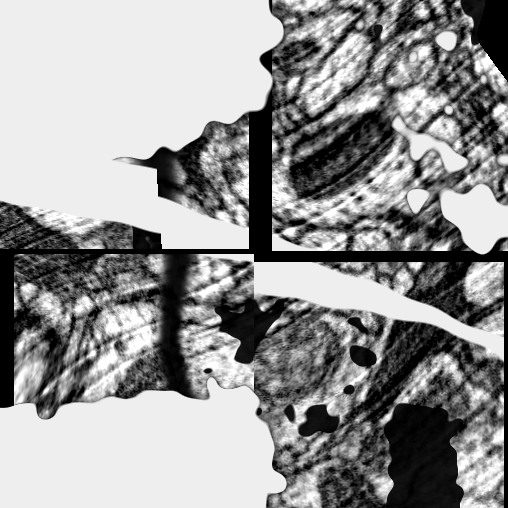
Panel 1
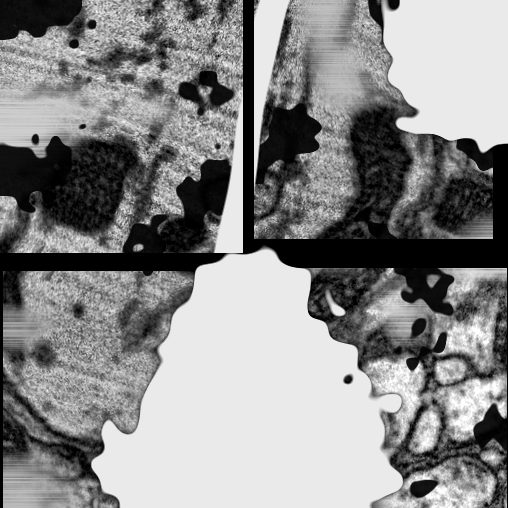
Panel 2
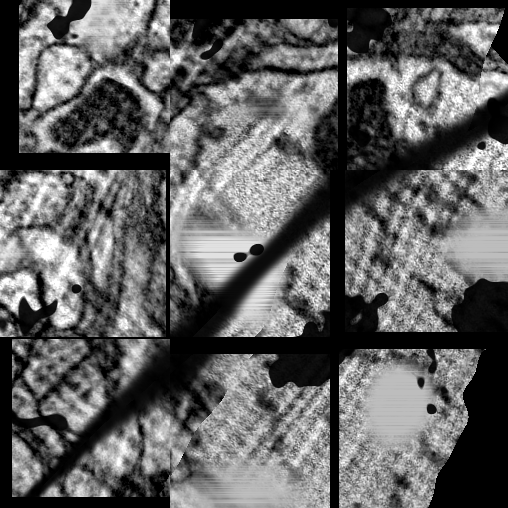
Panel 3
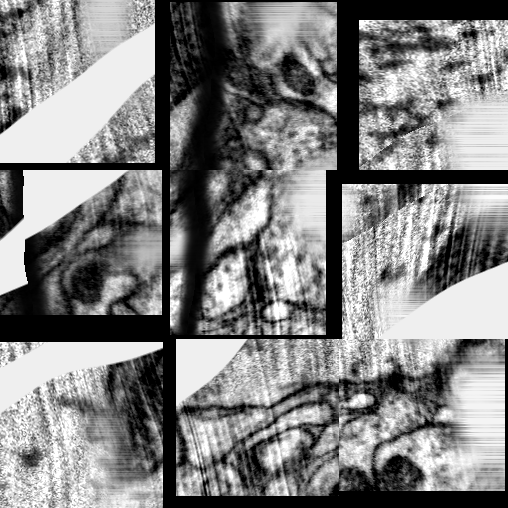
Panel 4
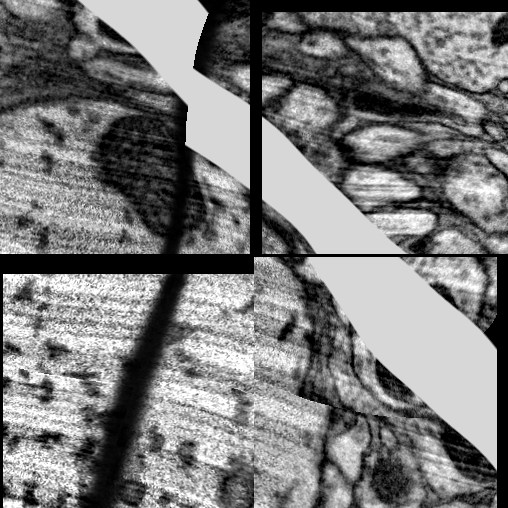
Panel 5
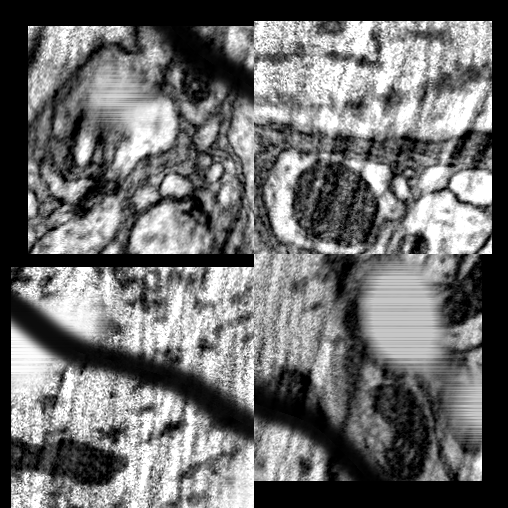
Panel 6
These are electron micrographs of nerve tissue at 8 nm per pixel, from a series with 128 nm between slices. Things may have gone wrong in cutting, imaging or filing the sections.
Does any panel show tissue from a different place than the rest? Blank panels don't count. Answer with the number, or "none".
1

